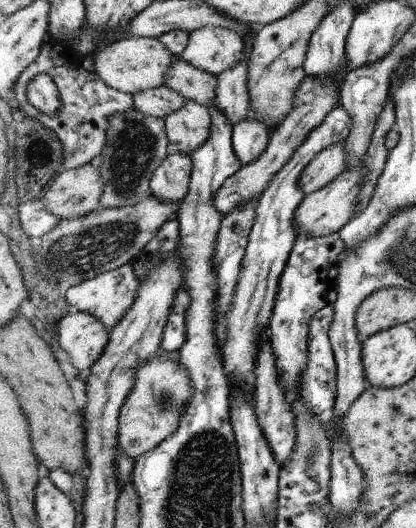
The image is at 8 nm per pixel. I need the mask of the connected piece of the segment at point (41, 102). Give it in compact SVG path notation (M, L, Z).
M40 75L29 86L29 102L32 102L43 114L58 117L63 108L63 96L53 77Z

